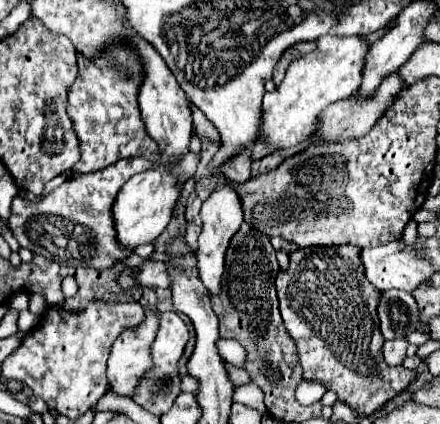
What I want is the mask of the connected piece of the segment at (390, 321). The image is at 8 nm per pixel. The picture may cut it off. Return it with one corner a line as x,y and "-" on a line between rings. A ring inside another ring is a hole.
391,288
381,292
377,314
381,322
381,334
385,340
405,338
419,326
417,302
409,292
403,290

